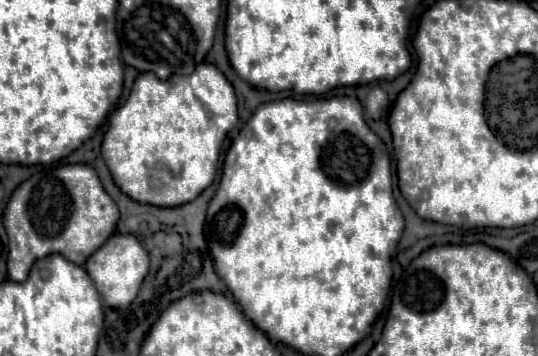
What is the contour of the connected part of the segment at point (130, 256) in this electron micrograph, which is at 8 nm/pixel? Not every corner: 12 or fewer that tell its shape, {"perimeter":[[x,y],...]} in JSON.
{"perimeter":[[114,233],[86,261],[104,303],[136,299],[150,261],[134,235]]}

